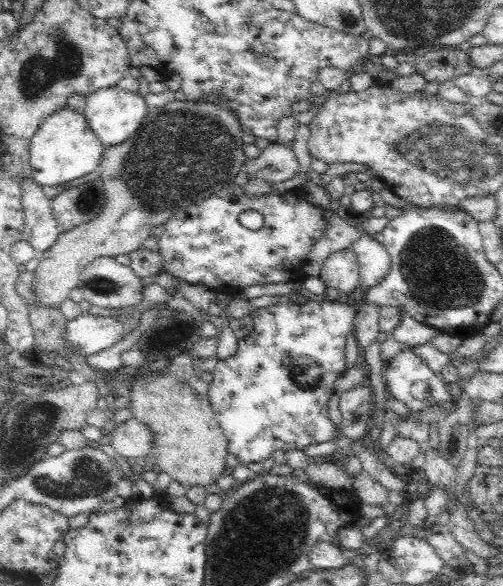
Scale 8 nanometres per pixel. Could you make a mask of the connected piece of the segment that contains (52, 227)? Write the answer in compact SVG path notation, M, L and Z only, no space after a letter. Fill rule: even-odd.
M24 177L20 181L20 204L22 204L22 210L25 216L25 229L23 237L28 240L35 251L41 255L61 235L58 223L53 217L51 211L51 199L46 197L42 192L42 187L38 185L32 177Z

